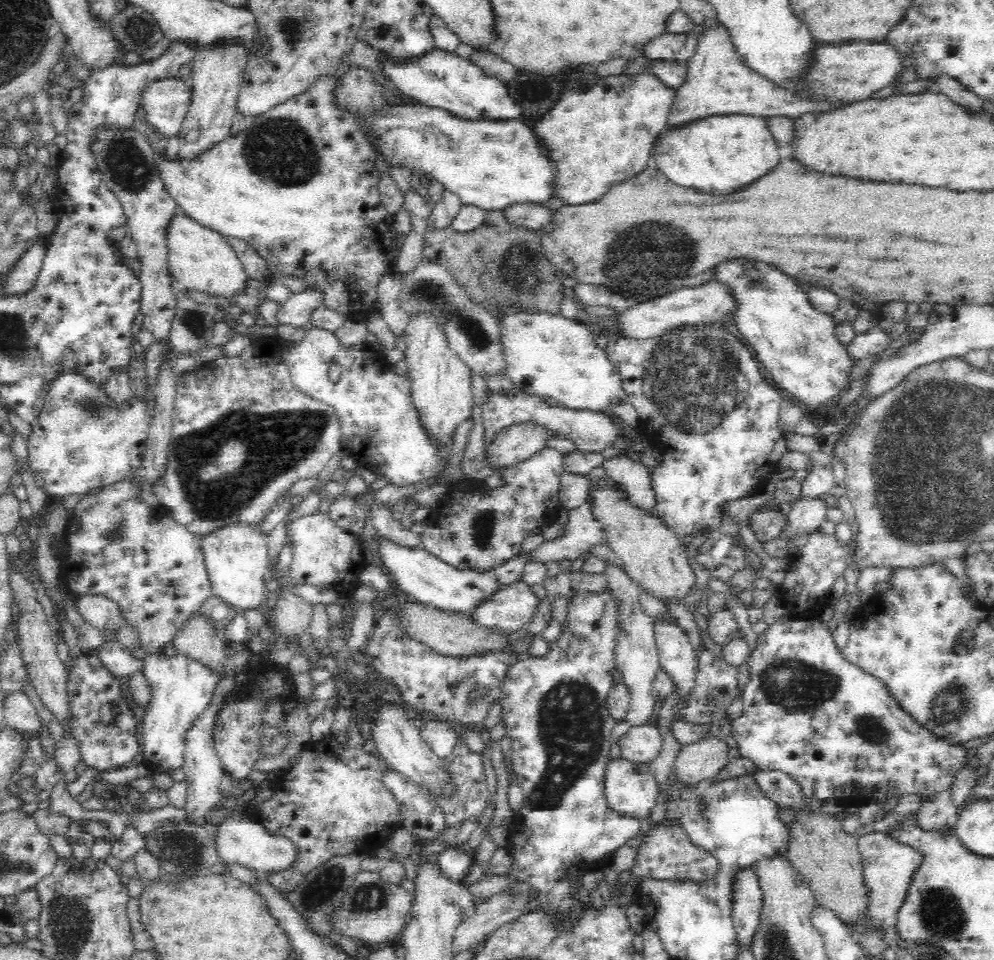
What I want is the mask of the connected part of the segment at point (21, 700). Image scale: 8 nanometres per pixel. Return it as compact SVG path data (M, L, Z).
M22 692L8 694L4 702L4 725L16 728L30 737L30 740L42 738L44 724L28 696Z

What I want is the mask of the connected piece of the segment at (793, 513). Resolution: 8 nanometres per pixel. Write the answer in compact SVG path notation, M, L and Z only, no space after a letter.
M824 497L796 501L790 512L785 514L785 521L777 538L790 541L792 538L818 531L819 526L826 521L827 510Z

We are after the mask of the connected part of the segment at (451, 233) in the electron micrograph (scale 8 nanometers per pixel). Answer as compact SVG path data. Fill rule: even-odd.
M492 210L486 214L482 226L470 232L461 233L450 227L437 231L426 228L424 238L425 250L422 262L439 264L448 270L469 299L474 304L482 305L497 320L497 324L502 324L502 318L506 316L504 313L506 308L528 314L538 314L538 312L560 314L560 306L564 298L564 284L562 284L564 278L558 276L559 270L547 258L543 236L539 231L512 223L508 221L503 211Z

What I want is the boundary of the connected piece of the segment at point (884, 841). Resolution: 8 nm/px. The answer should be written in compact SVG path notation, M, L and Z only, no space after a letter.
M870 831L856 837L857 847L864 865L864 881L866 887L870 889L868 915L872 917L872 921L876 925L882 926L883 923L889 922L892 926L895 926L898 921L898 912L904 904L910 883L913 882L915 873L924 862L924 855L916 847L892 837L890 833Z

